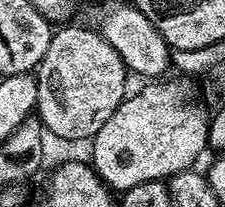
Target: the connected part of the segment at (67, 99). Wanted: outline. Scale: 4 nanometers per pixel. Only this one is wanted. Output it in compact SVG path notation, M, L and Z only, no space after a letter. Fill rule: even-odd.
M70 26L59 27L51 35L48 51L38 63L36 115L51 137L89 141L126 99L128 69L120 54L93 27L66 27Z

